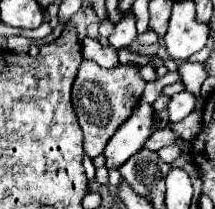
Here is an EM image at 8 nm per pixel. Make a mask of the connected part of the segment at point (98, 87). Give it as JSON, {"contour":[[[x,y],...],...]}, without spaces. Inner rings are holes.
{"contour":[[[84,61],[74,87],[72,87],[72,103],[74,111],[78,115],[78,123],[84,131],[84,151],[88,157],[98,157],[106,141],[118,131],[118,125],[130,117],[134,111],[134,105],[138,105],[146,81],[140,77],[136,65],[118,65],[114,69],[102,69],[100,65],[94,65],[94,61]]]}

